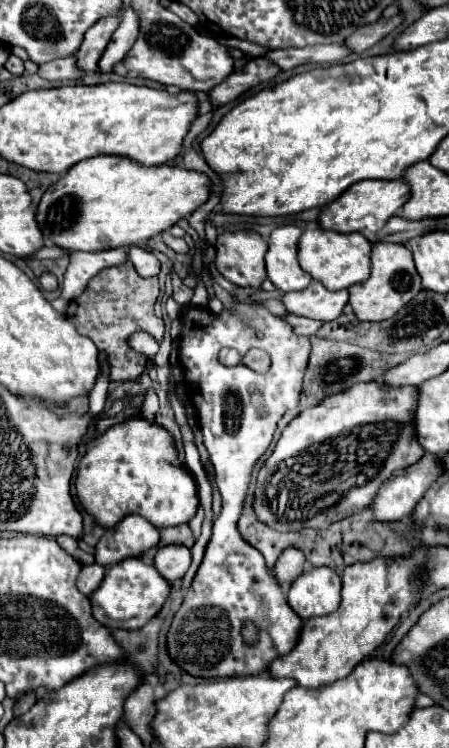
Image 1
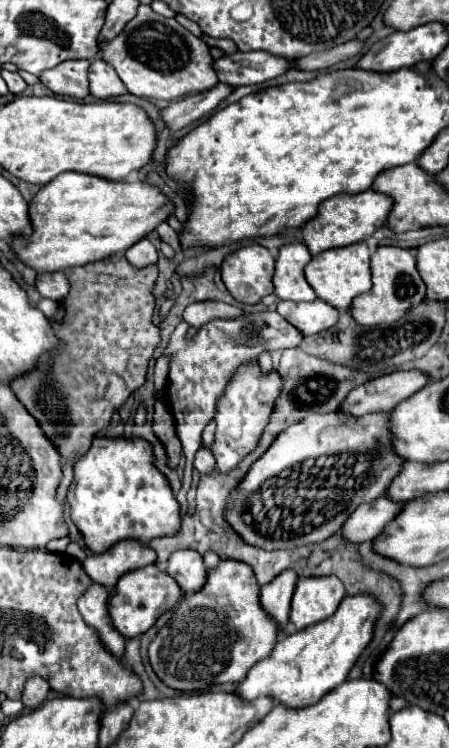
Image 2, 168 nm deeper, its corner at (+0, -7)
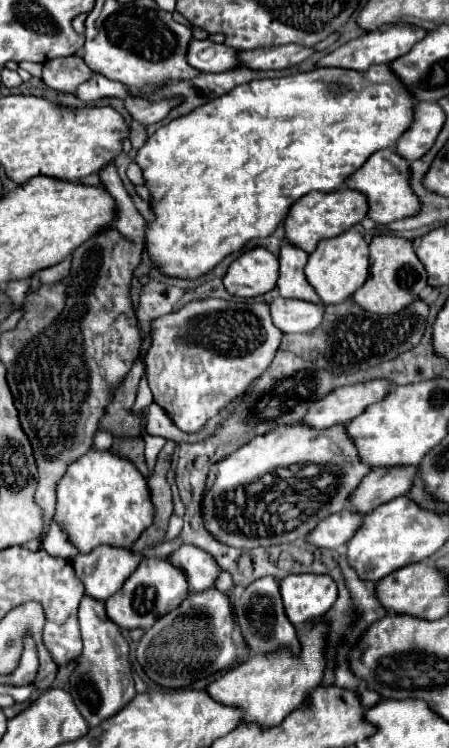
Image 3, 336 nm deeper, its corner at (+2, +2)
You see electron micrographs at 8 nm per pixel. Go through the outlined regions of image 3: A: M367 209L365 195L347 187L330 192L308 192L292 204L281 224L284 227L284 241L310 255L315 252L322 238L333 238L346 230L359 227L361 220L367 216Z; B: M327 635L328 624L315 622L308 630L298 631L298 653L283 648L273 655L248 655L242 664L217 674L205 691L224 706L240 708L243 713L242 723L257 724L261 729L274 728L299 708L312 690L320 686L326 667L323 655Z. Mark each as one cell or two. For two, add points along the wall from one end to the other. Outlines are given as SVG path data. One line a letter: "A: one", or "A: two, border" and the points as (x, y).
A: one
B: one

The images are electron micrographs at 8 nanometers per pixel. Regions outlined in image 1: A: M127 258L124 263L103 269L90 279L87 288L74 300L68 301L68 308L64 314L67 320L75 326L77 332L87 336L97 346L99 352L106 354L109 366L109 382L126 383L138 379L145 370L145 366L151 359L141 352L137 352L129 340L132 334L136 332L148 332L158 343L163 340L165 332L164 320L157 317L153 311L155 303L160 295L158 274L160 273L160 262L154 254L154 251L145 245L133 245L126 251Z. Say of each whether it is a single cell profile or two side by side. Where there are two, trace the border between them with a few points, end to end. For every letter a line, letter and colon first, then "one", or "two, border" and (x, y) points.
A: two, border (128, 258), (134, 269), (142, 277), (156, 276)

